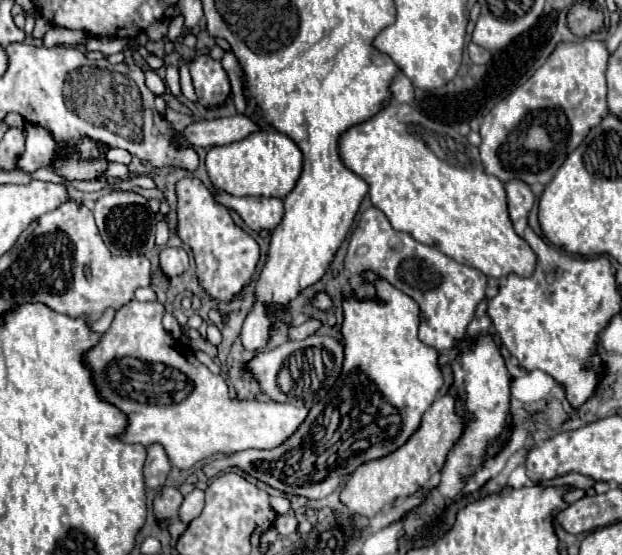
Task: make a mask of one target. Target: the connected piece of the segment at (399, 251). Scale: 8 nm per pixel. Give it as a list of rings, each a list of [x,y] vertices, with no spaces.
[[[369,208],[361,214],[357,228],[353,230],[349,250],[345,256],[345,270],[349,274],[349,286],[361,300],[381,302],[377,296],[375,284],[363,278],[363,272],[369,270],[377,278],[387,280],[391,286],[411,296],[421,308],[421,326],[419,340],[427,346],[433,346],[439,352],[439,366],[449,366],[457,354],[465,328],[473,318],[477,304],[485,298],[487,276],[477,268],[463,266],[453,258],[445,256],[433,246],[413,240],[409,234],[397,232],[391,228],[387,216],[379,208]]]

